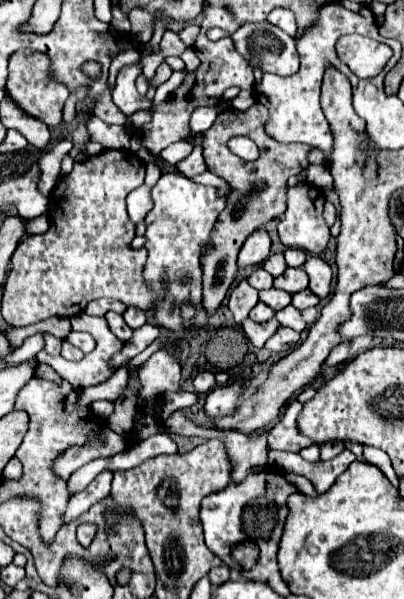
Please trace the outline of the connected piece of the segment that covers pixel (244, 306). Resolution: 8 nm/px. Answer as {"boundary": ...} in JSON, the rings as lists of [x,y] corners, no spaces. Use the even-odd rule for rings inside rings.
{"boundary":[[[241,281],[229,295],[229,311],[233,313],[235,321],[241,323],[243,319],[247,319],[249,311],[253,309],[253,305],[257,305],[259,297],[257,297],[257,291],[247,283],[247,281]]]}

